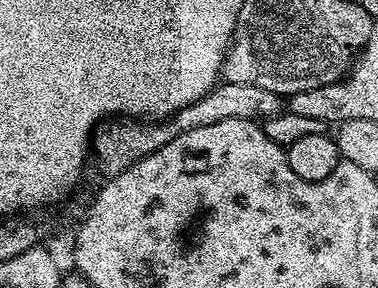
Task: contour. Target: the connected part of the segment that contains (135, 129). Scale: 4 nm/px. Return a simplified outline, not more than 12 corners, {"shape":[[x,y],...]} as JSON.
{"shape":[[223,81],[166,119],[104,120],[93,157],[125,171],[169,139],[221,119],[262,123],[284,98]]}

